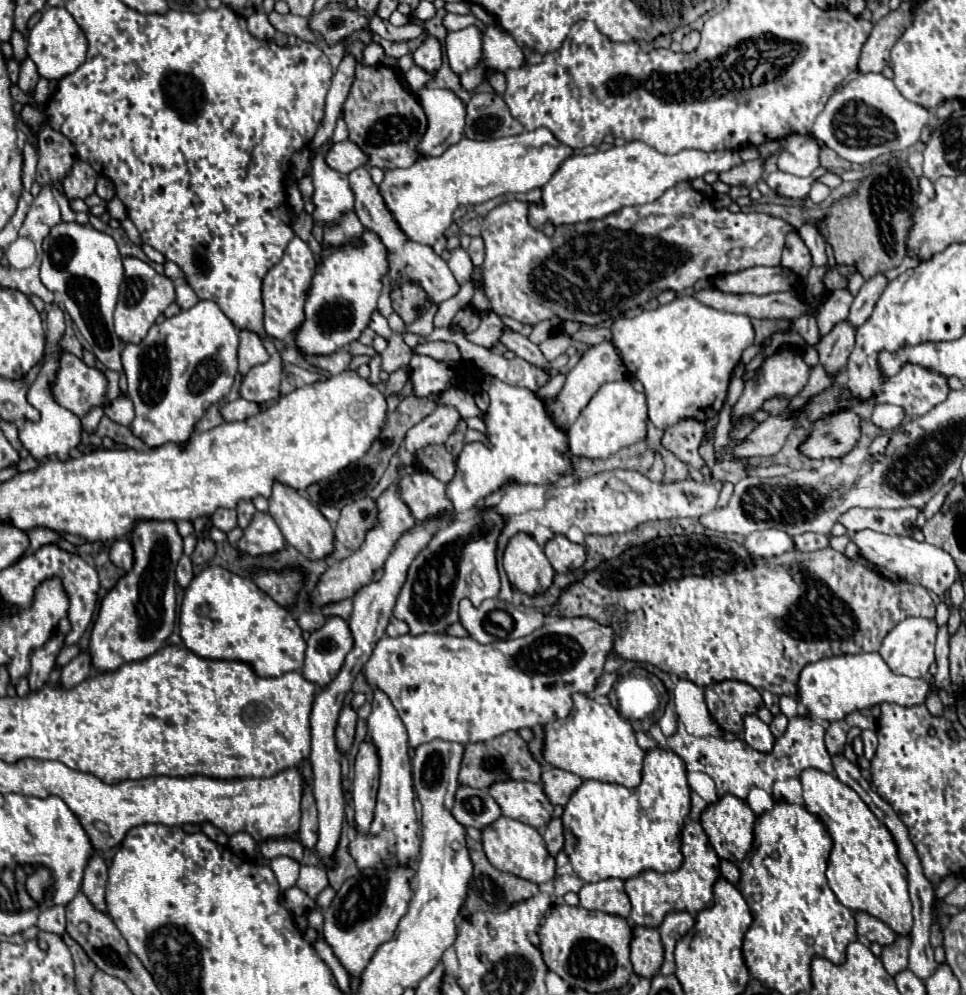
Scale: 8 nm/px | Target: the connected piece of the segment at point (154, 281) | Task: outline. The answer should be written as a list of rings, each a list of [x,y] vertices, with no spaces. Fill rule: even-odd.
[[[124,258],[124,282],[120,286],[120,298],[114,312],[116,334],[124,344],[140,344],[144,334],[156,322],[156,318],[174,302],[174,282],[158,274],[150,264],[138,258]]]

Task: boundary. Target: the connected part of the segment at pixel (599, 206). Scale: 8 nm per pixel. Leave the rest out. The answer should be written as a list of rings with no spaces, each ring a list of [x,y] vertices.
[[[626,142],[624,146],[610,148],[594,154],[574,154],[570,156],[552,180],[542,188],[542,200],[528,204],[530,226],[542,230],[546,222],[554,226],[576,224],[604,218],[624,206],[648,204],[660,198],[668,188],[682,180],[694,180],[706,172],[726,172],[738,166],[742,160],[738,152],[700,152],[682,150],[678,154],[662,154],[644,142]]]

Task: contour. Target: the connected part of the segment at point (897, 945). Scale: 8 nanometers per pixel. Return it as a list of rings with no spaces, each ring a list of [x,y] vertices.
[[[898,936],[892,946],[884,946],[880,958],[890,976],[896,976],[898,972],[908,968],[908,948],[910,948],[910,938],[906,936]]]

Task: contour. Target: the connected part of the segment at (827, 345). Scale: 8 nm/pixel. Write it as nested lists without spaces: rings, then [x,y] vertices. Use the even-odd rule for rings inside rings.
[[[840,322],[814,346],[828,376],[836,376],[846,366],[846,360],[854,348],[854,332],[856,330],[848,322]]]

